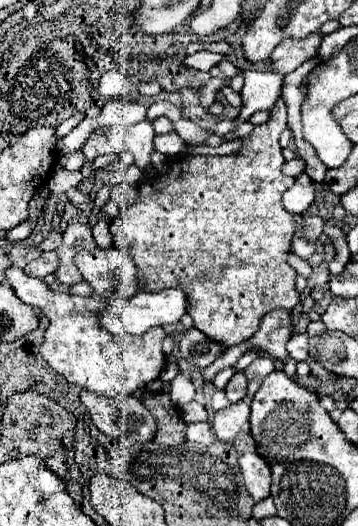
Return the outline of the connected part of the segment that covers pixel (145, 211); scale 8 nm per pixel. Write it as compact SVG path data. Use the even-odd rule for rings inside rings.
M282 98L274 104L270 120L256 126L250 136L242 138L242 152L232 156L178 154L166 162L166 172L154 174L133 173L132 168L138 168L134 157L128 151L121 152L121 138L126 138L126 128L144 120L148 108L135 102L110 99L101 109L103 116L108 113L111 124L100 126L98 130L104 138L112 138L116 152L111 154L113 160L95 173L95 179L113 179L113 186L121 188L119 200L115 200L120 216L110 224L110 232L114 246L130 256L138 266L138 276L146 278L144 290L156 292L180 288L186 292L190 296L188 314L192 316L194 326L224 348L250 340L270 310L294 310L298 306L294 288L298 274L288 264L288 254L296 224L294 214L282 206L282 194L294 184L294 178L282 172L284 156L278 144L278 138L286 128L286 106ZM110 163L114 163L112 168L108 167Z

